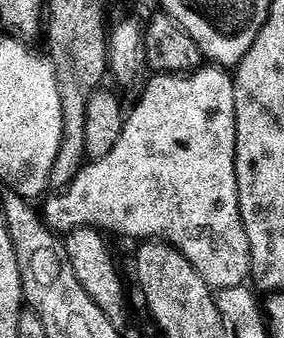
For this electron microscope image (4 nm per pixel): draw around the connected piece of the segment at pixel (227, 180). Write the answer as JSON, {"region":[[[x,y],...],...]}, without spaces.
{"region":[[[204,65],[182,75],[156,74],[154,77],[148,78],[139,97],[139,104],[132,111],[130,108],[129,114],[124,118],[123,132],[117,145],[113,145],[113,153],[109,153],[109,157],[104,159],[88,162],[71,184],[62,188],[58,193],[51,193],[55,195],[48,194],[46,196],[47,204],[43,209],[41,208],[43,222],[48,224],[59,237],[66,237],[79,227],[93,227],[102,229],[104,232],[116,231],[119,235],[128,235],[129,238],[135,239],[134,241],[149,239],[166,241],[187,258],[189,265],[193,265],[193,269],[197,269],[197,273],[201,273],[204,281],[216,292],[230,287],[244,286],[251,273],[251,250],[239,208],[237,169],[235,168],[235,81],[232,72],[218,65]]]}

